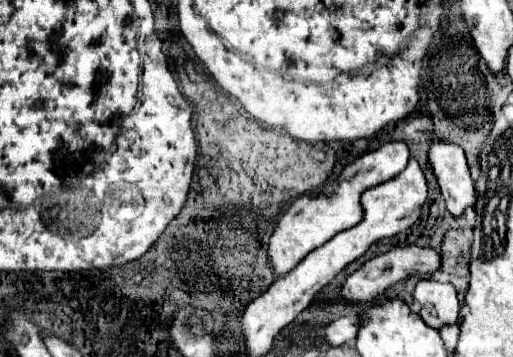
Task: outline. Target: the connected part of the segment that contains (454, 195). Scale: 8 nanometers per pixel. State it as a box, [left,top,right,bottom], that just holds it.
[430,142,478,216]

